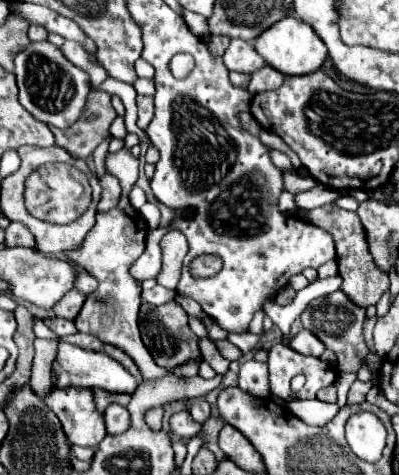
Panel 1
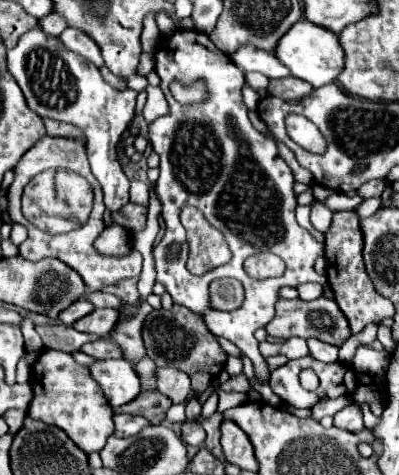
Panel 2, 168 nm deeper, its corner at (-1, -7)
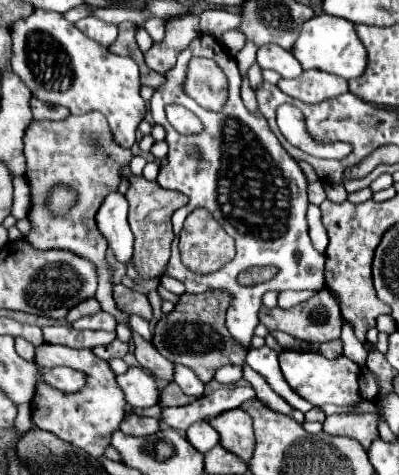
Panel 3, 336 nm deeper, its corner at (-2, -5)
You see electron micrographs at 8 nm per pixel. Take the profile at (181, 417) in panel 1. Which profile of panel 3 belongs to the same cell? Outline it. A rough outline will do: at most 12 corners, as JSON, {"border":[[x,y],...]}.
{"border":[[207,421],[187,429],[187,441],[201,453],[219,443]]}

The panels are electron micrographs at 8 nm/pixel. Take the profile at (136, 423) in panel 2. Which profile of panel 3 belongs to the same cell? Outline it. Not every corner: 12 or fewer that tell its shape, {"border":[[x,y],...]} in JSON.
{"border":[[129,411],[121,423],[125,435],[153,435],[159,421]]}

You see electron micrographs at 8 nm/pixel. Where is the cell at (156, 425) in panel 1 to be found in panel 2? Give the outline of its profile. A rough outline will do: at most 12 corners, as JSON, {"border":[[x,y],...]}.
{"border":[[142,391],[116,413],[144,415],[162,423],[170,399],[160,391]]}

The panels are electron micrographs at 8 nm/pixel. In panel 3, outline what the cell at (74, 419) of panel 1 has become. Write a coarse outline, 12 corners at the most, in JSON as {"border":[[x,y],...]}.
{"border":[[43,343],[39,369],[87,373],[77,393],[39,385],[33,423],[101,457],[125,417],[107,361]]}

